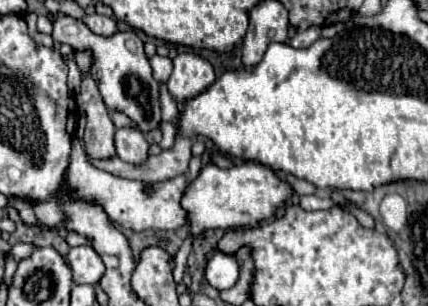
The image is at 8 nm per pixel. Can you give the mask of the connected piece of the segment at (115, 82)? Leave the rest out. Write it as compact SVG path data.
M59 16L53 28L53 40L69 44L73 50L91 50L95 58L95 82L109 110L125 112L141 132L149 132L161 122L159 110L159 82L155 82L149 60L143 54L143 42L133 32L115 32L113 36L99 36L91 32L81 20L71 16Z

